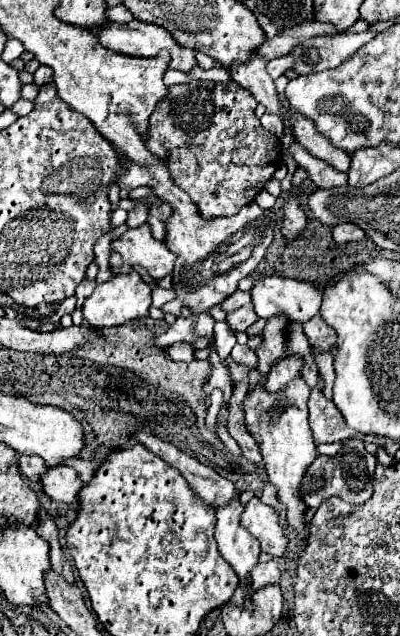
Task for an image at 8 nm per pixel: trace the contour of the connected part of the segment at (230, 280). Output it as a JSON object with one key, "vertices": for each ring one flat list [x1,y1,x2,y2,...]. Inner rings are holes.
{"vertices":[[125,162,125,176,117,182,121,190,133,190,139,187,151,187,155,195,173,206,173,214,167,222,165,243,171,252,175,252,175,270,173,270,173,286,177,290,177,298,165,304,163,312,173,312,179,316,181,306,189,306,193,312,207,312,209,308,221,304,229,294,237,290,241,278,253,274,257,264,267,254,267,248,273,240,275,230,275,212,263,210,257,204,249,204,241,208,235,216,221,216,205,220,197,204,189,198,187,192,181,192,170,177,166,166,157,165,142,167]]}

